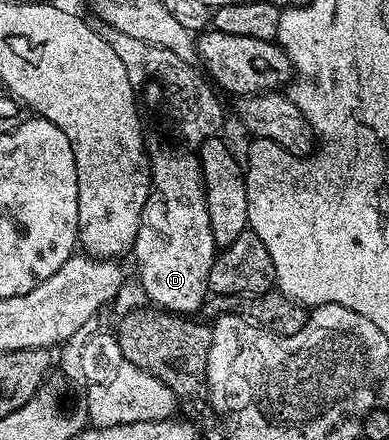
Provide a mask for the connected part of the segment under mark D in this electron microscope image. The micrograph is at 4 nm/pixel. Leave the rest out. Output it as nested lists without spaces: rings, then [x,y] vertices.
[[[150,142],[147,147],[147,154],[149,156],[149,169],[151,172],[151,186],[149,188],[149,196],[147,201],[141,207],[141,224],[137,230],[137,236],[133,242],[132,254],[137,255],[137,271],[141,274],[141,287],[145,290],[145,295],[150,304],[154,308],[162,311],[169,311],[175,315],[184,315],[186,317],[193,317],[204,308],[207,296],[210,294],[209,290],[209,274],[211,273],[211,265],[219,250],[216,243],[213,241],[213,234],[211,233],[211,217],[207,209],[207,201],[205,199],[205,178],[201,175],[201,160],[196,154],[188,155],[185,151],[168,151],[161,143]]]

